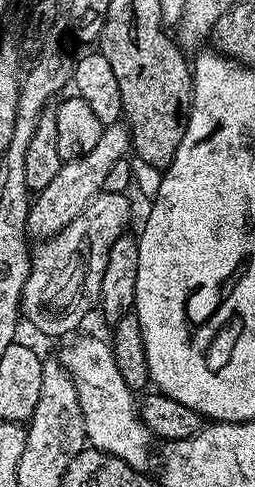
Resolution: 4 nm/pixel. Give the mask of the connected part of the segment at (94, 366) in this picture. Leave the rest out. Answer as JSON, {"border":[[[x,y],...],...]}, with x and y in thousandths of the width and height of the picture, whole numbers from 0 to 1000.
{"border":[[[306,688],[286,696],[231,725],[231,737],[263,768],[278,768],[278,784],[294,784],[294,809],[310,809],[337,906],[376,926],[435,932],[529,963],[580,963],[592,889],[553,862],[529,807],[482,784],[467,752],[451,752],[439,713],[388,694]]]}

